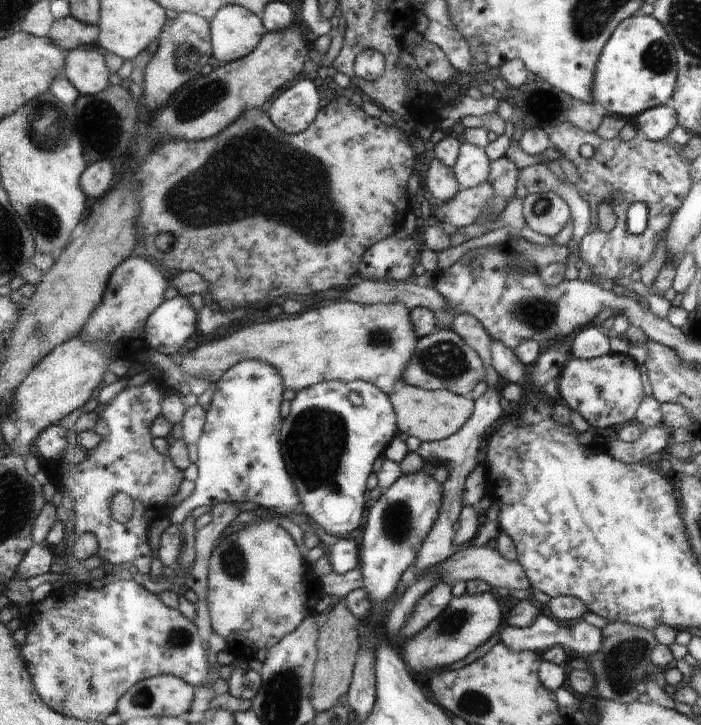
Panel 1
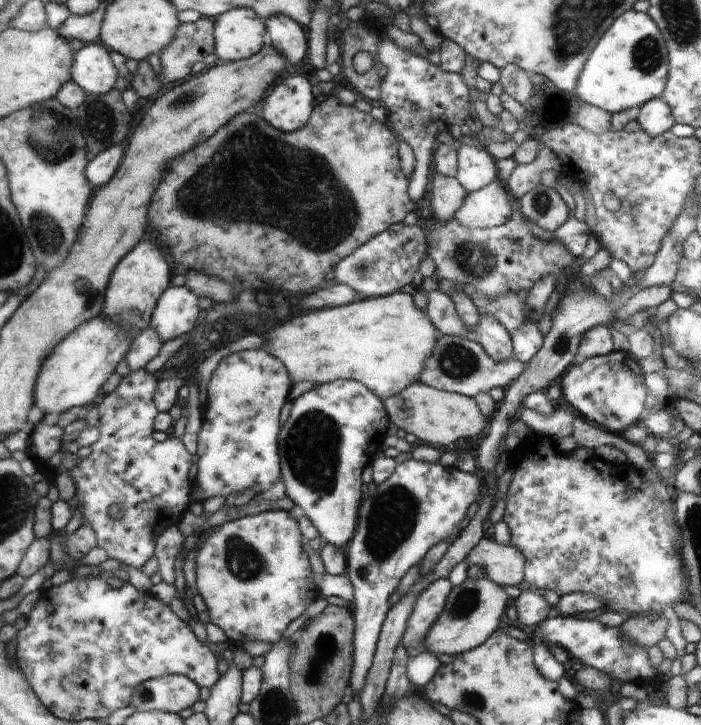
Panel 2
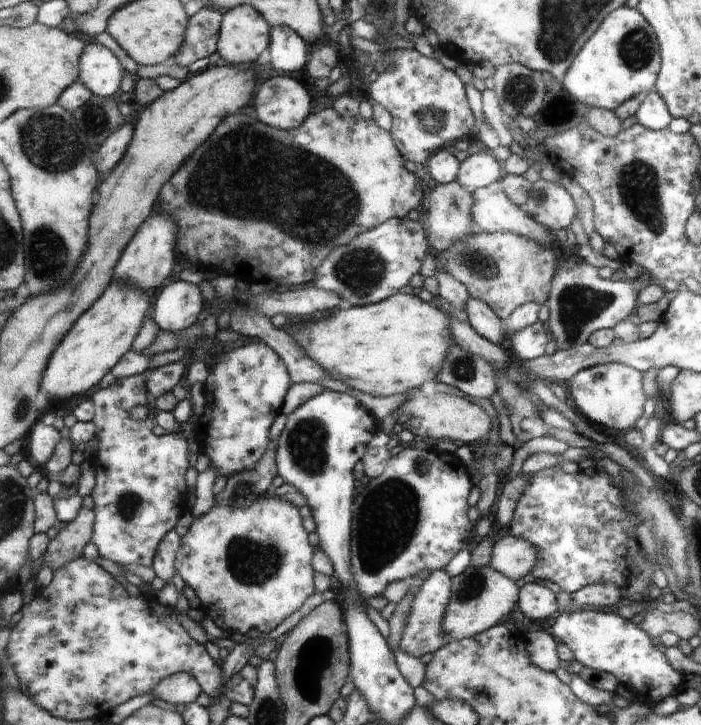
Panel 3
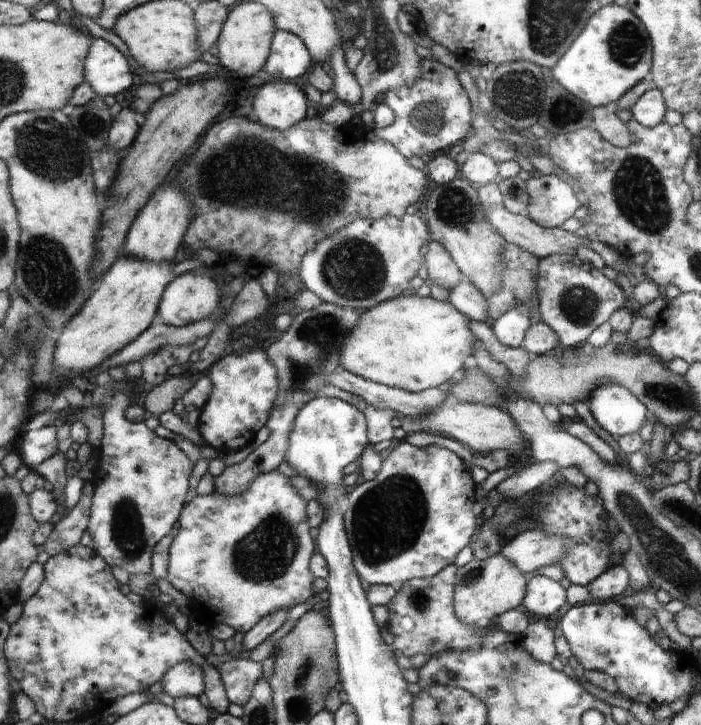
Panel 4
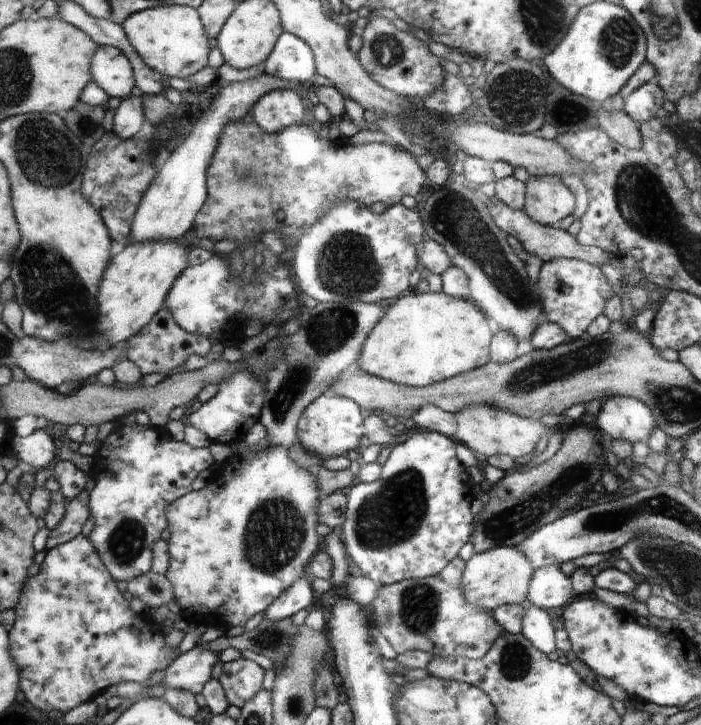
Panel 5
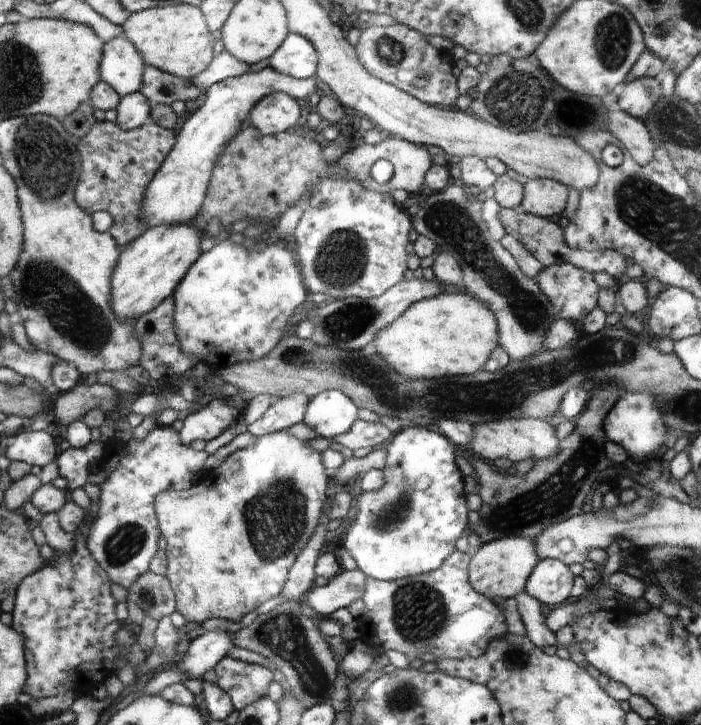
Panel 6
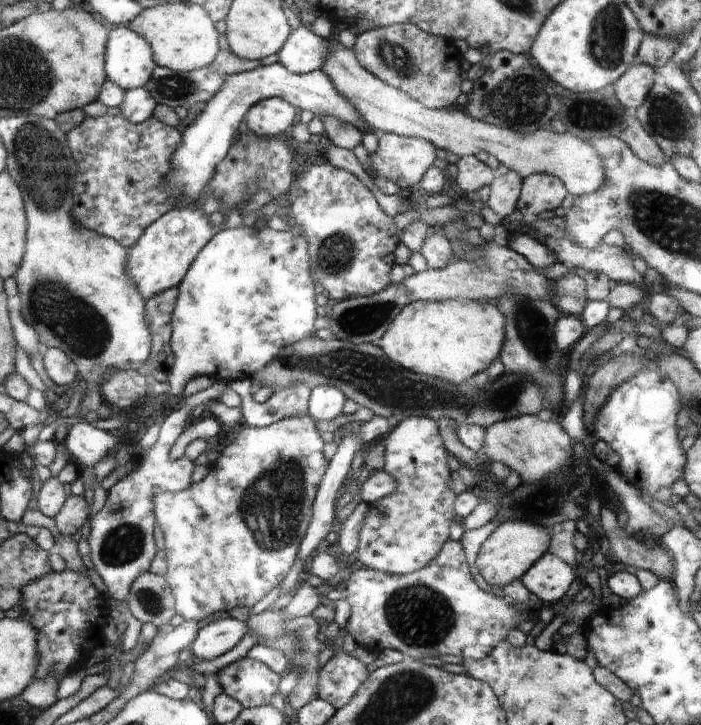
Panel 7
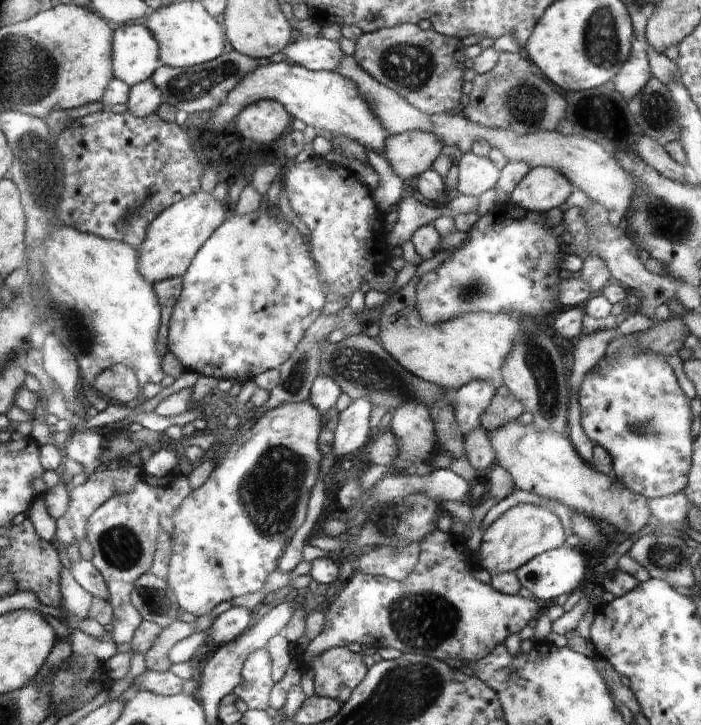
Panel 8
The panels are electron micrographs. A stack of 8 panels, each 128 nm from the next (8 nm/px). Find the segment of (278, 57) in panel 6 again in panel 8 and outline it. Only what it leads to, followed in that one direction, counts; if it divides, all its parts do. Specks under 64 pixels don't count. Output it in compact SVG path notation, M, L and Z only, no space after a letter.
M322 34L301 36L285 48L286 61L310 71L335 71L344 56L338 41L326 39Z

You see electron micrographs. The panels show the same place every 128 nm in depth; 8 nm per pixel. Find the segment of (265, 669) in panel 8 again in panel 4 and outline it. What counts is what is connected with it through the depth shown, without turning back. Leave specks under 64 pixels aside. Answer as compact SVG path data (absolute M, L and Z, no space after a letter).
M238 655L235 659L219 666L222 681L225 682L229 702L244 707L252 696L256 684L263 677L262 664L256 660L242 660Z

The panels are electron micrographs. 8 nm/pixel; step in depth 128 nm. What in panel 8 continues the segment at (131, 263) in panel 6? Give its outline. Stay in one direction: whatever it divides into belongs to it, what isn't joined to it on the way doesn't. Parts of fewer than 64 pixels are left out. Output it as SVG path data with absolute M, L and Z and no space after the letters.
M205 192L187 196L174 203L168 210L162 211L152 226L148 228L145 242L138 249L138 268L151 285L174 277L183 277L200 246L212 236L212 233L228 217L225 203L216 201L214 195Z

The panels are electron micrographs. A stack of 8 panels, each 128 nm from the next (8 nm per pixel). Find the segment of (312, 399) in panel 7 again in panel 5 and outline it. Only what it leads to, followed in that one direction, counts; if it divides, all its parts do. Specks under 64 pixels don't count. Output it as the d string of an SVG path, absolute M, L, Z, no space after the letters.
M322 394L310 404L297 423L297 438L302 448L320 461L328 460L332 456L346 455L348 450L358 450L362 430L362 414L357 402L348 397L339 395Z

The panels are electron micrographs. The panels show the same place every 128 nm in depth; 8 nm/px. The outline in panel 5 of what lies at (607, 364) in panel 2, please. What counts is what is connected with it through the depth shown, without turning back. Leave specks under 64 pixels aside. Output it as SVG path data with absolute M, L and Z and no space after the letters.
M610 397L603 401L595 425L610 440L626 440L633 445L648 442L654 416L649 406L636 398Z

